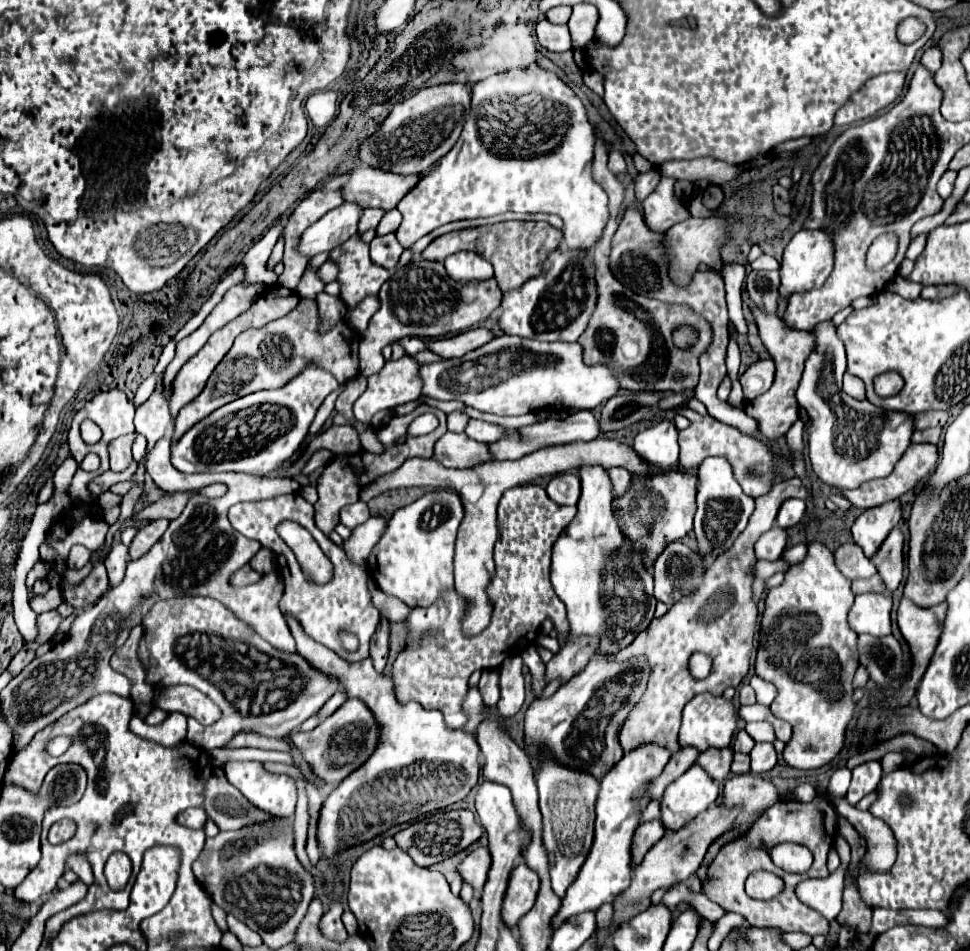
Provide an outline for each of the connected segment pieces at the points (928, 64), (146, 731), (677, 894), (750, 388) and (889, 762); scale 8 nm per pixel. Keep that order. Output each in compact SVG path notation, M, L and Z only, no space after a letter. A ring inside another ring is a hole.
M935 46L935 48L927 48L921 62L925 64L925 68L929 68L931 72L937 72L937 68L941 66L941 48Z
M178 712L169 713L162 726L150 726L138 716L134 716L130 723L130 730L136 735L162 744L166 747L174 746L186 739L187 717Z
M679 884L679 886L673 886L673 888L663 896L661 904L667 906L669 910L673 910L681 900L685 900L685 896L687 896L687 888L685 888L685 884Z
M771 358L759 360L759 362L751 364L745 370L745 374L739 378L741 380L741 386L743 386L745 400L753 400L753 398L761 396L763 392L767 392L771 388L773 374L775 374L775 366L773 366L773 360Z
M887 752L881 758L881 766L883 766L883 776L887 776L887 772L893 772L895 768L904 765L904 758L899 752Z

